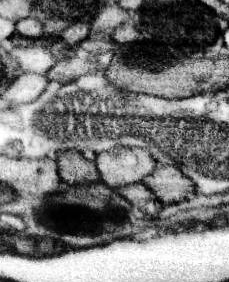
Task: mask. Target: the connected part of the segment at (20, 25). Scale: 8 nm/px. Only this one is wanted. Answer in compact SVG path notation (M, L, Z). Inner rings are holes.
M20 19L16 23L16 33L20 33L22 37L30 37L36 39L42 35L42 23L36 19Z

